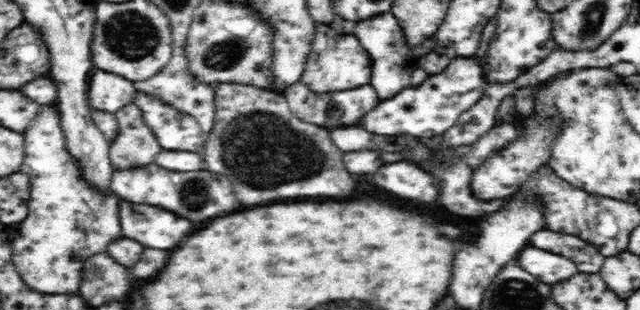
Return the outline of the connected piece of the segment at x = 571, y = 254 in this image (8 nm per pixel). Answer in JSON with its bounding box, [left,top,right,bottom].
[530,231,604,273]

